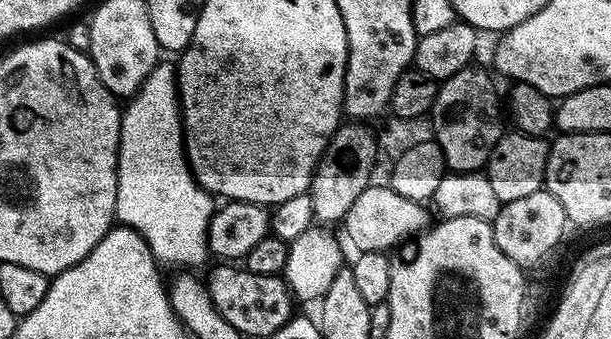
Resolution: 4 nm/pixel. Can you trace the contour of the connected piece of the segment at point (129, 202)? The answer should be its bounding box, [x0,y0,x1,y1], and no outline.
[115,61,217,269]

